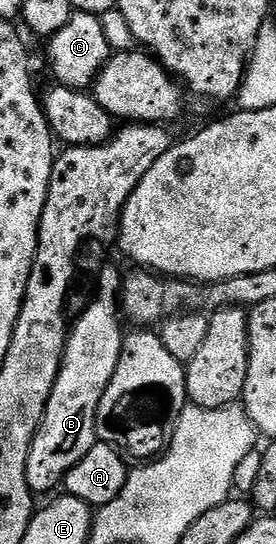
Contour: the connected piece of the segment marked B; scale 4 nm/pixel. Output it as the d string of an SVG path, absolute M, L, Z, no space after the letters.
M101 294L82 312L81 319L72 323L61 371L27 456L27 484L34 495L41 496L56 486L58 489L65 481L65 473L75 468L75 464L79 464L79 460L91 452L93 443L98 441L97 409L119 364L123 341L121 322L123 314L118 299L116 302L111 295Z

